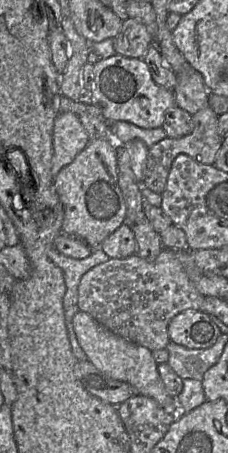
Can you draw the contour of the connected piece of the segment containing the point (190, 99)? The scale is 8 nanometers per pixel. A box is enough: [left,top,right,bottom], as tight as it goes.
[174,65,210,116]

